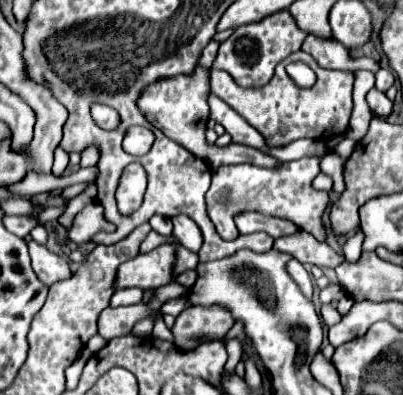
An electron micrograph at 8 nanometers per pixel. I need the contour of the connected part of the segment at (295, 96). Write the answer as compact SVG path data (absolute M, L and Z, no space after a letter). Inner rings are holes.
M299 50L299 52L293 52L289 58L285 58L281 64L277 64L273 78L263 88L241 88L241 86L235 84L235 80L231 80L231 76L227 72L223 72L223 70L211 70L211 92L215 96L219 96L223 102L227 102L253 128L257 128L263 134L263 138L265 138L265 142L269 146L287 146L287 144L291 144L297 138L317 138L319 140L319 138L327 138L329 134L333 136L337 132L345 132L347 126L349 126L351 112L353 112L353 98L351 98L353 80L355 80L355 74L351 70L325 70L325 68L321 68L313 60L313 56L309 56L307 52ZM295 60L305 62L317 74L315 86L311 86L311 88L299 88L289 78L289 74L285 72L285 66L291 64L291 62L295 62Z

